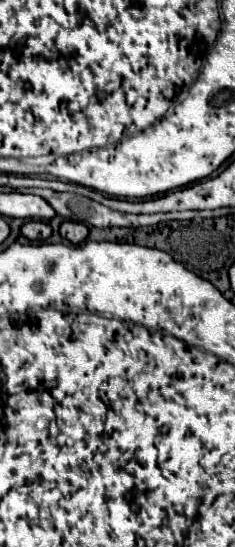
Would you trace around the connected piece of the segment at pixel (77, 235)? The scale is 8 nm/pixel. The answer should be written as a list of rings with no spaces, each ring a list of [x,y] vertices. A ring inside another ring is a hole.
[[[64,221],[60,225],[60,235],[76,245],[88,237],[88,227],[84,223],[78,223],[78,221]]]

